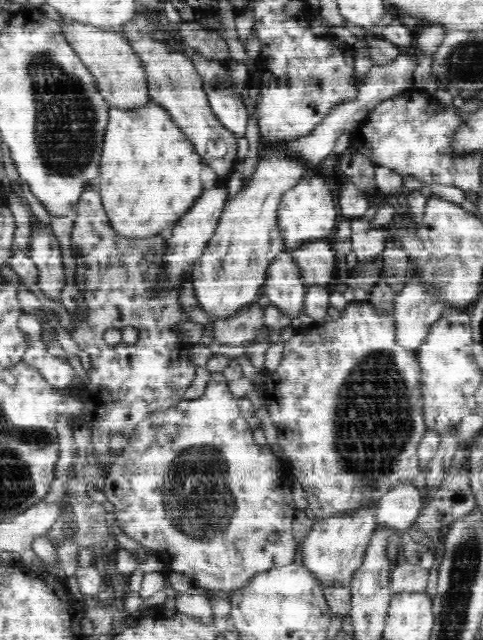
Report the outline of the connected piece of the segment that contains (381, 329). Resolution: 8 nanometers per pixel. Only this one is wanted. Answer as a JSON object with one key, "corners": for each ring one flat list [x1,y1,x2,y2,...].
{"corners":[[360,297,357,302,351,303,342,312,337,320,317,323,306,331,296,332,284,343,282,359,273,373,267,374,263,387,263,396,266,407,270,413,272,424,278,430,278,444,286,458,292,464,292,472,296,480,304,487,308,511,317,520,332,518,342,518,342,516,352,516,364,510,374,510,377,502,380,501,392,487,400,483,412,482,419,473,417,463,417,444,425,435,426,425,422,412,422,393,420,392,420,367,416,361,416,352,402,349,394,343,394,315,378,315,368,304,367,300]]}

